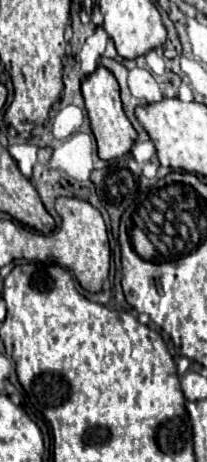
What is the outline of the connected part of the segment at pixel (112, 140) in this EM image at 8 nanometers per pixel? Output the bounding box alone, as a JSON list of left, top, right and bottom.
[82,66,136,160]

